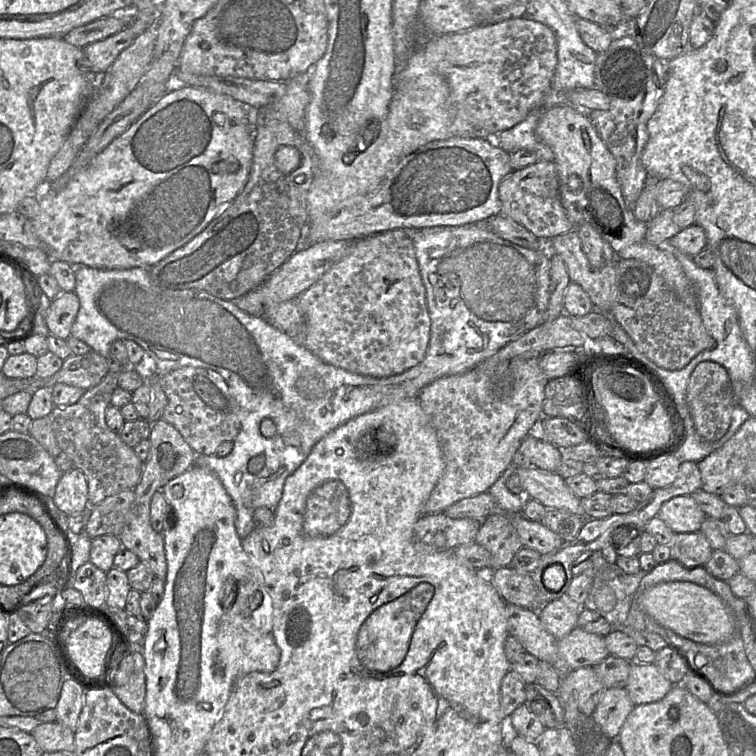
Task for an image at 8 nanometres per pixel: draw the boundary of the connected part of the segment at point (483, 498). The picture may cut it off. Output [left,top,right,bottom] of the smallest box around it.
[443,491,499,522]

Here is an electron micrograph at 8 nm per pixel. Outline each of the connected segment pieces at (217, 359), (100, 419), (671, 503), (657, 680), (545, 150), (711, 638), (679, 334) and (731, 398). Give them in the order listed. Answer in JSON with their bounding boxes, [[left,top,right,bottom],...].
[[71,220,550,539],[48,372,144,506],[657,495,707,534],[625,662,674,706],[492,109,554,161],[637,581,735,645],[610,258,715,370],[686,361,736,442]]

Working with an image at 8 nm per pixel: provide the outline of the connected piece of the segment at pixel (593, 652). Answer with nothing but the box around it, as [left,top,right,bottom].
[557,627,610,671]

